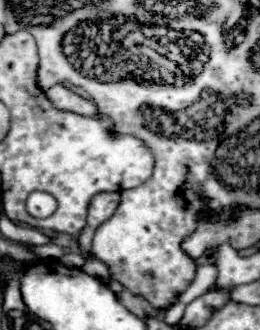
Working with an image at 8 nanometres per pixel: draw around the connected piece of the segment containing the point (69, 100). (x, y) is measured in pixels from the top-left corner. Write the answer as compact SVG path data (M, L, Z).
M58 84L54 88L50 88L46 92L46 96L52 100L52 104L60 110L72 110L76 114L82 114L82 116L96 116L98 114L98 106L82 96L78 96L76 92L72 92L70 88Z

